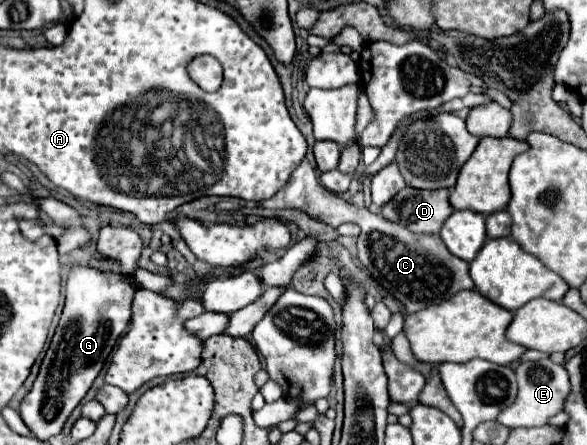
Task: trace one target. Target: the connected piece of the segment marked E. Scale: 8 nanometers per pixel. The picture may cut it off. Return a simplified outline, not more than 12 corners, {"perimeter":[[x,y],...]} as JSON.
{"perimeter":[[551,359],[521,361],[519,393],[497,421],[543,427],[563,411],[569,373]]}

